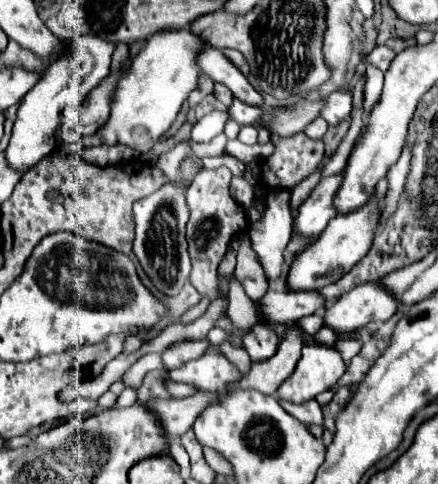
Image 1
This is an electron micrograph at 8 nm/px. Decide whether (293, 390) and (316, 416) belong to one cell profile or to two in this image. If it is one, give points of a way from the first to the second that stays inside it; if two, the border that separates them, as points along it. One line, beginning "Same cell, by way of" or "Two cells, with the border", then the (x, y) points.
Two cells, with the border (279, 400), (283, 400), (284, 402), (291, 402), (294, 404), (303, 404), (315, 399)

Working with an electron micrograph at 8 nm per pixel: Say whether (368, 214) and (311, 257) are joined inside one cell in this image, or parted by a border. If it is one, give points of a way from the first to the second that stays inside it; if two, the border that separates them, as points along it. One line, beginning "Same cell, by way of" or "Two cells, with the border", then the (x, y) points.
Same cell, by way of (332, 240)

